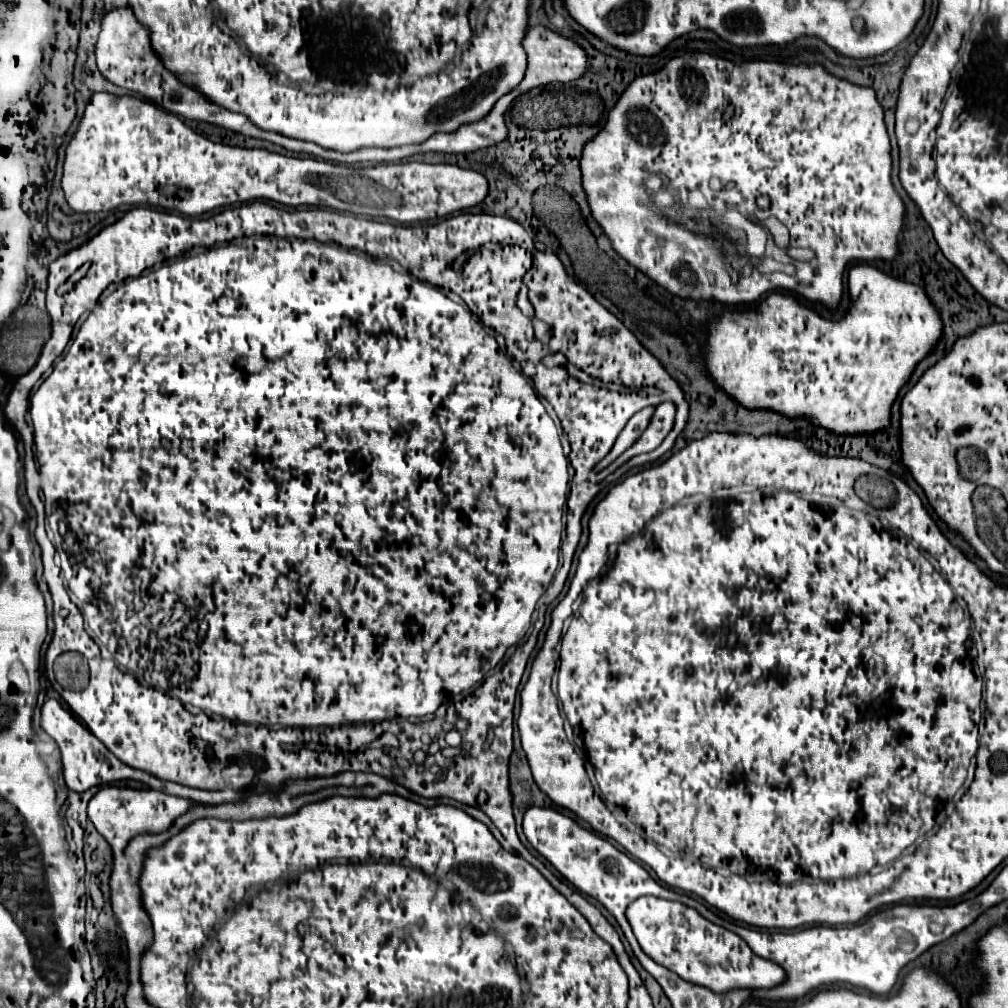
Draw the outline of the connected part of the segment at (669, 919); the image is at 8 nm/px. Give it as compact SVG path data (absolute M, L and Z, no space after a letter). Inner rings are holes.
M640 897L626 909L626 917L644 953L690 983L724 993L736 987L774 987L784 981L782 967L776 967L776 963L768 959L760 959L740 937L710 923L696 909L678 901Z

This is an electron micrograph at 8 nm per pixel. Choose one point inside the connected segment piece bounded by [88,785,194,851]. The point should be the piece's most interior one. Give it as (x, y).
(118, 813)

